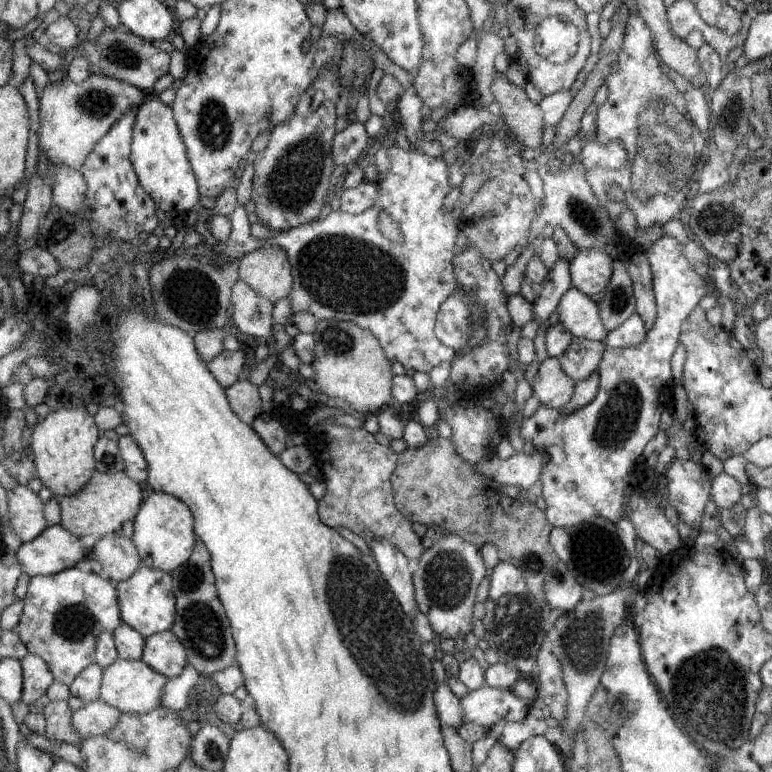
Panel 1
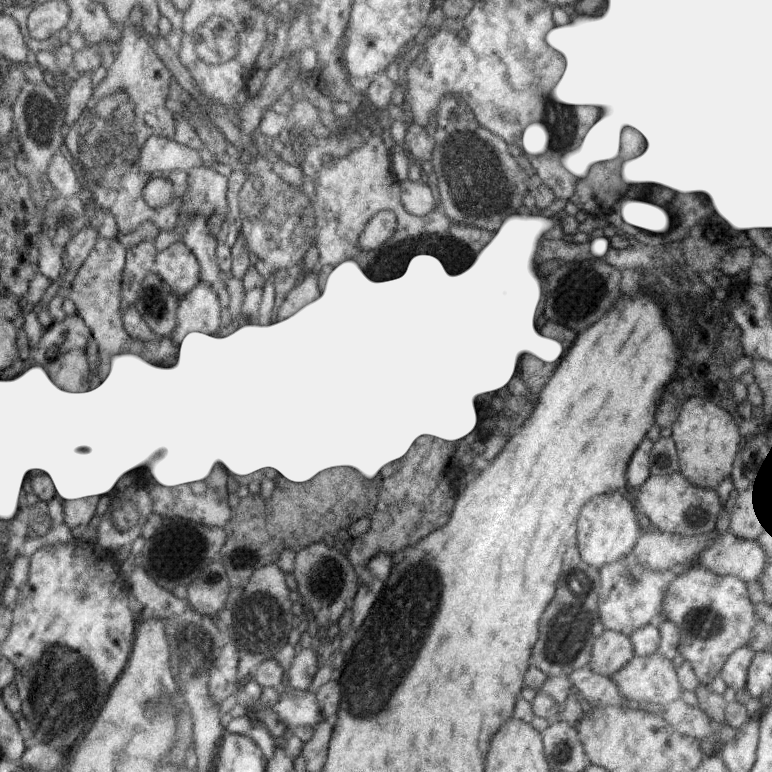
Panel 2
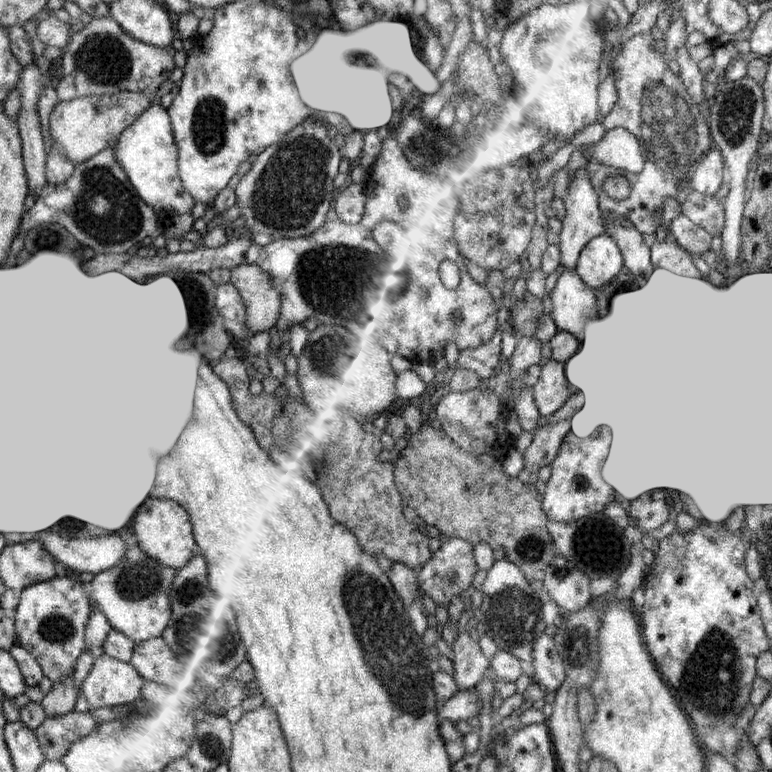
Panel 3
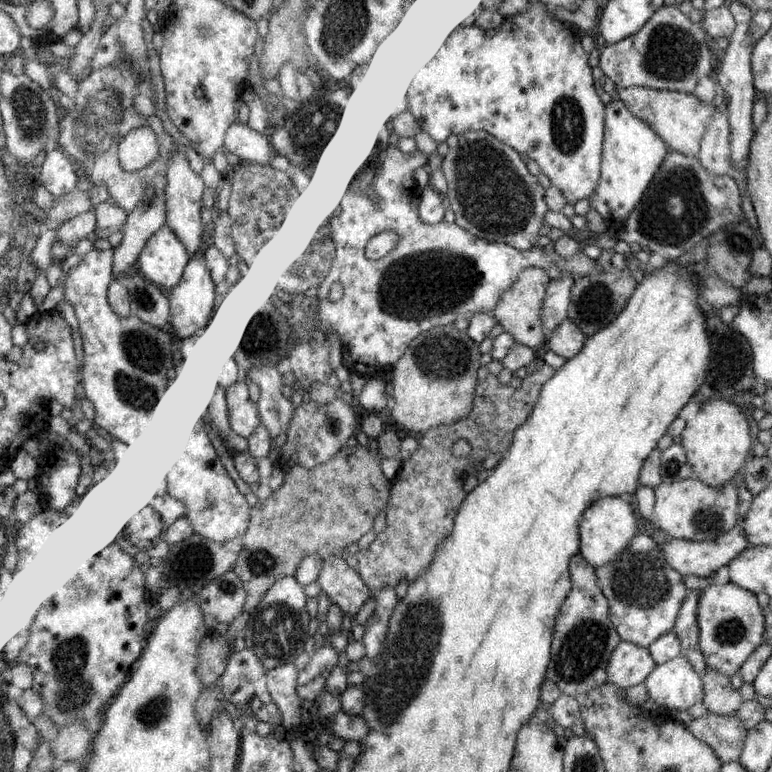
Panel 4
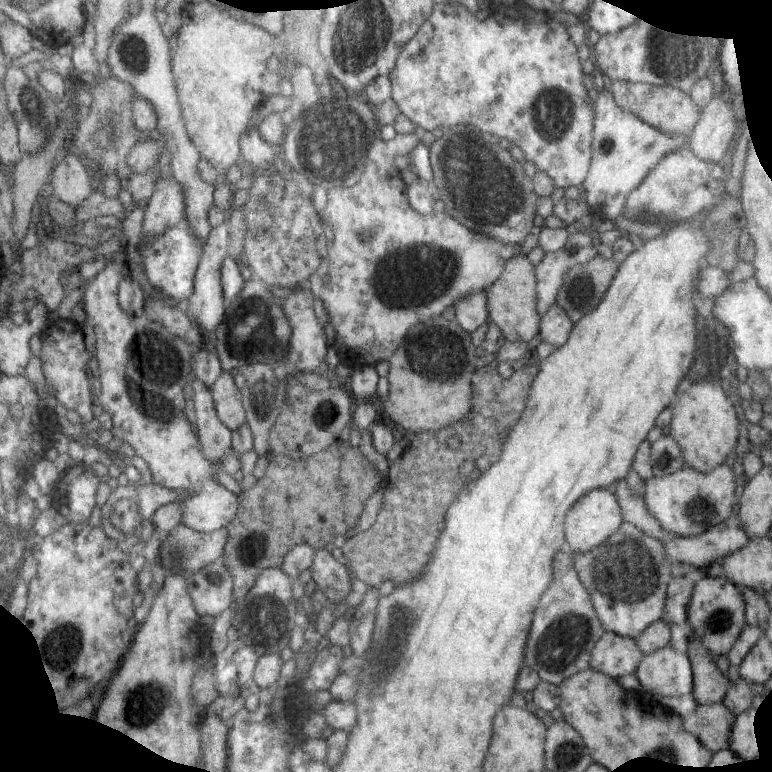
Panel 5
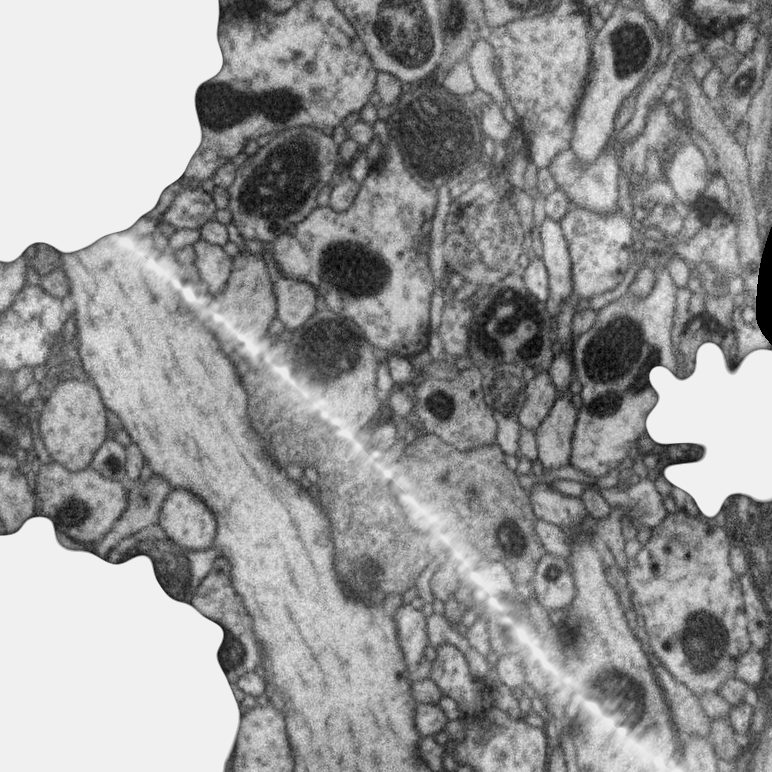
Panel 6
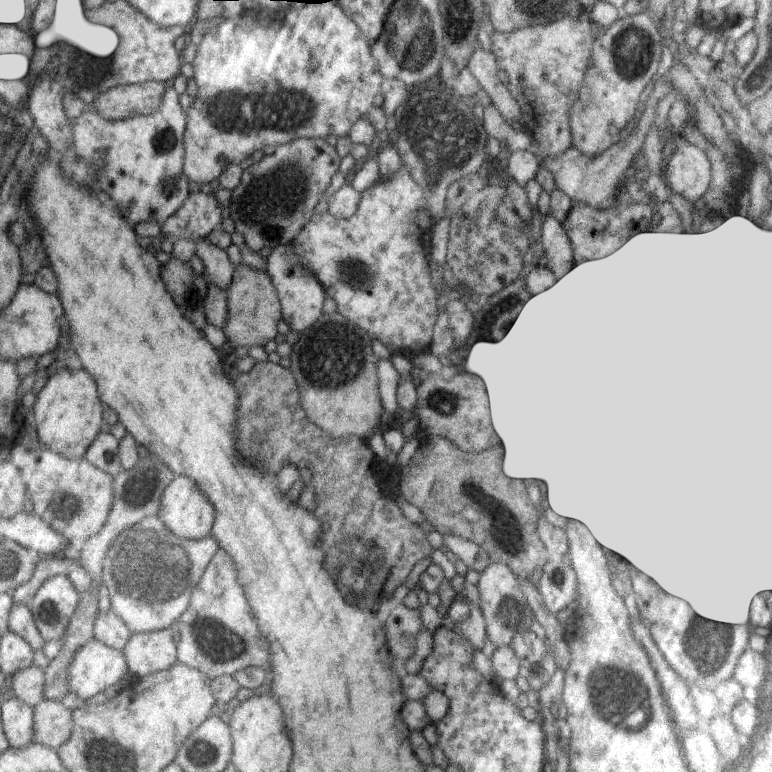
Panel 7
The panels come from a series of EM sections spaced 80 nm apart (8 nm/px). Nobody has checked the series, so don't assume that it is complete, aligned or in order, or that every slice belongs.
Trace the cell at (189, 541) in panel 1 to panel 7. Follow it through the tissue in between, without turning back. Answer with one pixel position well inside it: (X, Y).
(188, 512)

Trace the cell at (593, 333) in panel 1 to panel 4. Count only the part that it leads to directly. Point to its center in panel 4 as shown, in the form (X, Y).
(192, 302)

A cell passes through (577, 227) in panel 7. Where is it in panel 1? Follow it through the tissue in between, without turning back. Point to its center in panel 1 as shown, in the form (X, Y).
(590, 268)

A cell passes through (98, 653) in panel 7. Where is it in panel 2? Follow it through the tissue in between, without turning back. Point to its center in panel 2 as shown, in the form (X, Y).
(651, 680)

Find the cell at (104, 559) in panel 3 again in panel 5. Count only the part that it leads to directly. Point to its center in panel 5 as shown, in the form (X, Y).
(710, 546)

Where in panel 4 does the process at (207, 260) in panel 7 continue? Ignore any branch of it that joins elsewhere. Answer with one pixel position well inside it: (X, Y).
(552, 309)

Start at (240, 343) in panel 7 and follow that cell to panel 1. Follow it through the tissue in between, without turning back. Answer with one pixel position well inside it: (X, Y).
(267, 269)

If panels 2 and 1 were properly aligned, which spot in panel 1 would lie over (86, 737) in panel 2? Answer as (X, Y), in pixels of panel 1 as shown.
(685, 737)

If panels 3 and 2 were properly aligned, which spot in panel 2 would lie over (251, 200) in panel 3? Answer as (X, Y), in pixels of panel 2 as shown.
(516, 193)

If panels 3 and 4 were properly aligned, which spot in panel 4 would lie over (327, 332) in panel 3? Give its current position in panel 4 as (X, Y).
(449, 331)

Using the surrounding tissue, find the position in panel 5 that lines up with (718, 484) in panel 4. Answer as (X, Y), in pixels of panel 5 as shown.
(708, 477)

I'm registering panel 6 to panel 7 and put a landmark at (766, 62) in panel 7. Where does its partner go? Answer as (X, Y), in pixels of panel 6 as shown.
(761, 57)

